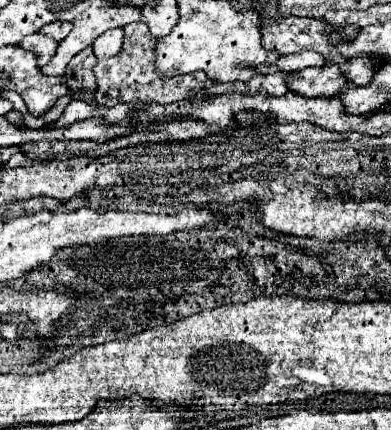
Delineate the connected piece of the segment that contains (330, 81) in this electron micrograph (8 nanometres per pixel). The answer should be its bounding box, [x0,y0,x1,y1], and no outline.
[288,63,346,97]

